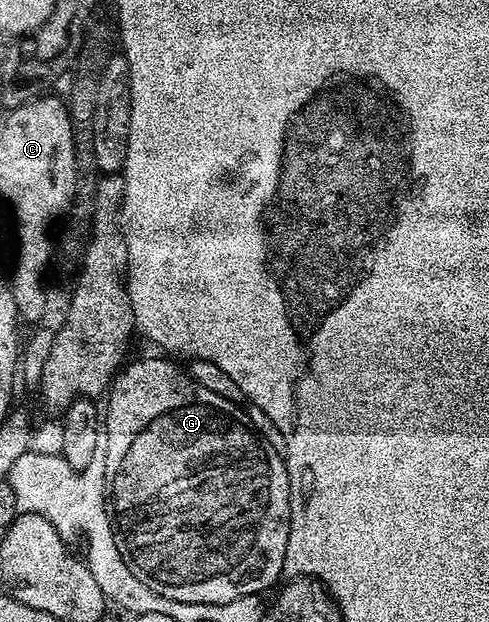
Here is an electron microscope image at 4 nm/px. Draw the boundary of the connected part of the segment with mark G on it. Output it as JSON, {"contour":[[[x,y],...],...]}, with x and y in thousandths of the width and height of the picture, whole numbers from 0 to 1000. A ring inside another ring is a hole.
{"contour":[[[335,576],[282,577],[278,595],[294,601],[294,608],[286,601],[268,601],[262,592],[247,593],[229,609],[217,633],[221,667],[215,664],[209,672],[209,728],[217,740],[213,773],[225,796],[225,825],[233,834],[237,863],[249,873],[282,932],[358,968],[389,968],[405,974],[454,973],[513,955],[538,957],[538,949],[575,934],[581,920],[585,868],[593,855],[589,751],[581,748],[577,730],[513,688],[493,654],[456,640],[446,629],[431,627],[425,617],[399,614],[391,600],[376,596],[374,601],[356,584],[342,582],[352,579]]]}

